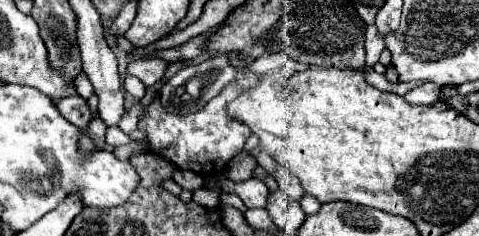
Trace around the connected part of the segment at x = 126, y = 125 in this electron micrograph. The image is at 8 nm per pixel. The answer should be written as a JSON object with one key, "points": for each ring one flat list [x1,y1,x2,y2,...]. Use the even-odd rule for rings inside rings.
{"points":[[135,104,135,106,133,106,129,112,125,112,123,120,119,122,119,128,121,128,125,134,131,134,131,132,139,130,139,128,137,128,137,126,139,126,139,124,137,124,137,122,139,122,139,120,137,120,139,110,141,110,141,108,139,108,139,104]]}

